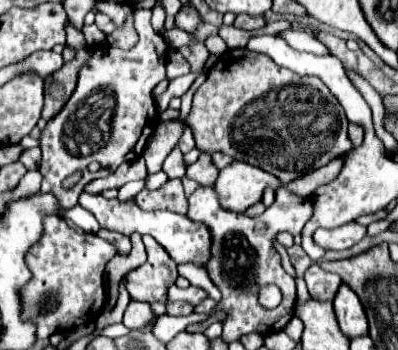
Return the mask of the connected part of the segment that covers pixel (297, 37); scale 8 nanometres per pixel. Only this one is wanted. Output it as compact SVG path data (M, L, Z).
M287 31L287 33L283 33L283 39L297 51L309 51L309 53L315 53L315 55L333 55L319 39L309 37L307 33Z

